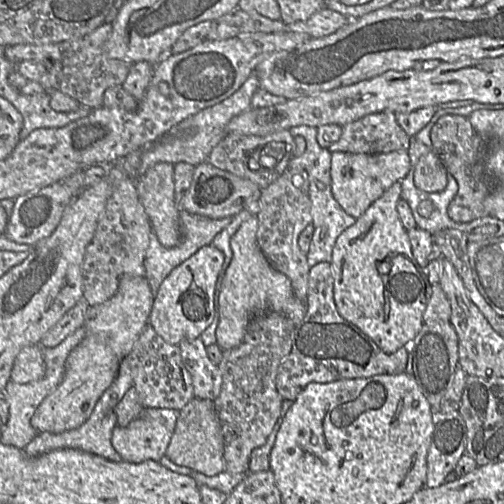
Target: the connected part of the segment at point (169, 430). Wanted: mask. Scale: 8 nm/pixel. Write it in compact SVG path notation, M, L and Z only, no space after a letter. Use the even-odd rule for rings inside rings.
M144 407L141 414L127 426L114 427L112 444L124 461L139 463L152 459L159 462L174 433L178 414L176 409Z

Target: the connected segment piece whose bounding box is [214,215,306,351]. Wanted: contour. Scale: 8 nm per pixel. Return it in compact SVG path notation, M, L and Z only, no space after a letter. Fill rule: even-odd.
M251 215L231 237L230 248L232 250L232 258L225 271L220 271L216 283L214 310L218 313L219 320L215 335L216 344L222 351L234 348L241 343L250 319L257 314L268 311L282 313L290 318L296 327L306 313L306 304L294 296L290 280L284 274L275 270L260 250L256 239L257 228L257 217L256 215Z

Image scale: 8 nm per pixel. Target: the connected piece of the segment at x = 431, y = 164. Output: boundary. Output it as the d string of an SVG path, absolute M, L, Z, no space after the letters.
M433 151L421 156L414 167L414 184L424 192L441 192L448 184L448 177L445 166Z

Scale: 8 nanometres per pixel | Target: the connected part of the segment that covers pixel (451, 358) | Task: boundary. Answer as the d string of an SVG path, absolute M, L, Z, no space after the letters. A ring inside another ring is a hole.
M427 322L408 345L408 363L406 370L413 376L425 398L431 405L434 414L439 413L440 403L451 387L459 367L458 336L450 322Z

